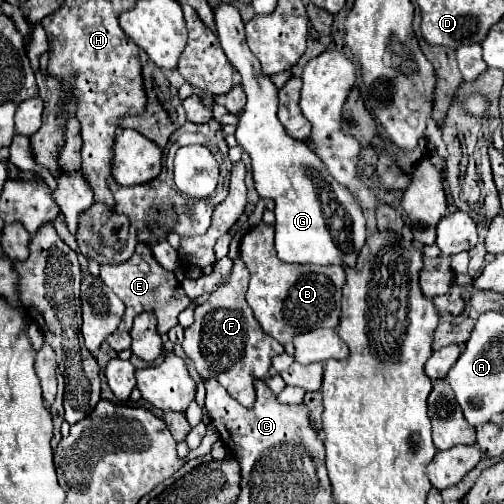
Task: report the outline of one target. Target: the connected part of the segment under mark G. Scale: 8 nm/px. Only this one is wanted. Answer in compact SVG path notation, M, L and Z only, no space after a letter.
M220 4L216 8L214 16L216 16L216 34L220 38L222 50L224 50L226 58L230 60L230 64L234 66L234 70L238 72L240 84L242 84L246 98L248 98L244 112L240 114L240 122L236 126L236 140L250 154L254 188L256 188L258 196L272 200L276 206L278 258L284 262L290 262L290 264L308 264L310 262L310 264L348 264L348 266L354 266L358 252L366 240L366 220L364 220L364 214L360 210L360 204L354 200L354 196L350 196L350 192L346 192L346 188L342 188L342 184L338 184L330 176L330 172L326 172L322 160L318 160L316 152L308 144L294 140L292 136L288 136L284 132L284 126L280 124L280 120L276 116L278 88L272 84L270 78L266 78L260 62L250 52L250 48L246 44L244 24L240 18L240 12L230 4Z

